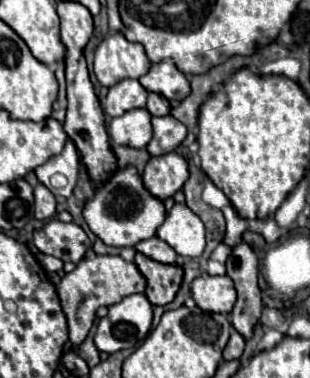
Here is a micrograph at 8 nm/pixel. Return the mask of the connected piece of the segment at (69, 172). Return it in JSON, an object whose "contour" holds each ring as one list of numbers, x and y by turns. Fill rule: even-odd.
{"contour":[[68,141,66,147,64,147,64,151,62,151,62,155,52,157,48,163,44,163,44,165,40,165,40,167,36,169,38,181,44,183,56,197,70,197,70,195,72,195,72,189,74,189,74,185,76,185,76,179,78,179,79,157,74,143],[56,173,62,173,62,175,68,179,68,185,66,185,64,189,54,189,54,187,50,185,50,177,56,175]]}

